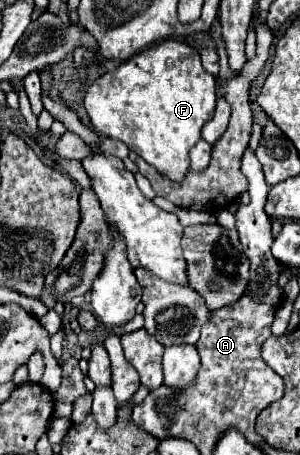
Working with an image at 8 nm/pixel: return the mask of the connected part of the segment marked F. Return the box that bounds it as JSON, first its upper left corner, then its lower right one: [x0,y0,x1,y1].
[84,40,216,182]

